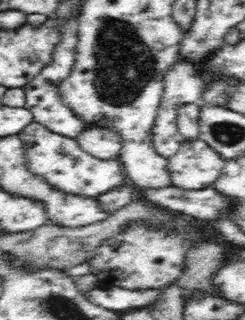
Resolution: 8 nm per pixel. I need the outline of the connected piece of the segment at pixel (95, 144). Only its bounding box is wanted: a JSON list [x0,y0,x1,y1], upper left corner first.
[76,127,120,159]

